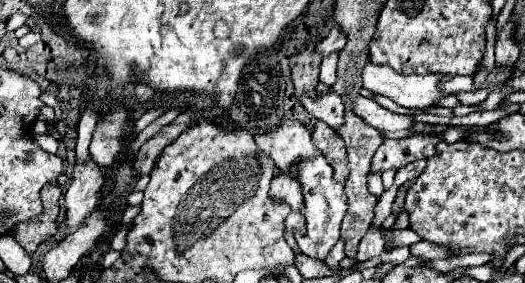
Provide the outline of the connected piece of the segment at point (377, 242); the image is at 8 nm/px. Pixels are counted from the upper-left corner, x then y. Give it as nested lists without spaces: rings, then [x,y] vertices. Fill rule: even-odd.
[[[369,231],[359,243],[357,261],[367,261],[367,259],[373,259],[373,257],[379,257],[379,255],[383,255],[383,251],[385,251],[383,233],[381,231]]]

